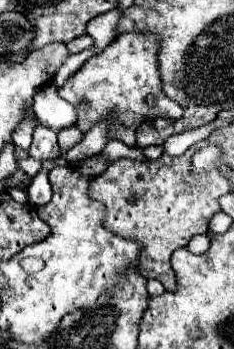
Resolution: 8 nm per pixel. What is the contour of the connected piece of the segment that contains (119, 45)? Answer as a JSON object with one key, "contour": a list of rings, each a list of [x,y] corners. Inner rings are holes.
{"contour":[[[127,32],[119,34],[119,38],[115,38],[115,42],[103,52],[89,58],[83,68],[71,76],[63,88],[59,88],[59,96],[77,108],[79,118],[75,126],[87,132],[103,116],[109,116],[111,136],[127,146],[135,146],[135,130],[145,120],[181,118],[183,108],[167,98],[161,86],[159,48],[159,36],[153,32]],[[81,100],[87,100],[87,106],[83,106]]]}

